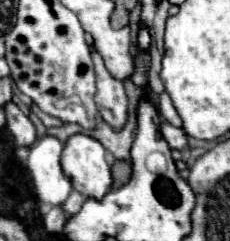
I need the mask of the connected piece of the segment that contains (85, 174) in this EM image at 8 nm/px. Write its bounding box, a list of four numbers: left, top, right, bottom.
[62,135,112,201]

